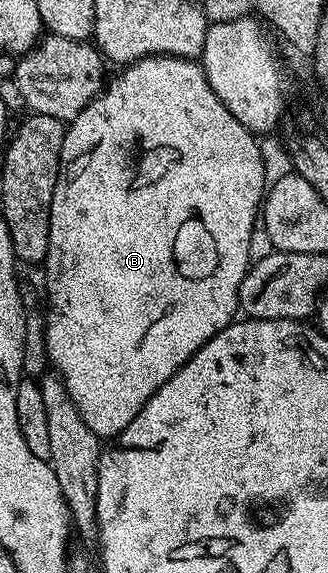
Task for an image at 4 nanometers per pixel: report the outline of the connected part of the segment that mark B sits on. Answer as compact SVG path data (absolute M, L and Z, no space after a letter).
M150 55L147 59L138 59L135 63L125 66L121 71L124 71L121 75L116 75L113 79L111 76L110 82L104 90L88 104L82 113L78 113L75 119L67 124L60 154L60 172L58 173L58 181L54 185L54 197L50 201L48 246L44 252L42 264L44 279L48 282L48 311L46 310L44 324L47 362L51 364L55 374L59 375L66 385L66 391L70 393L70 397L74 397L74 405L78 405L78 413L82 413L82 419L86 421L86 425L90 425L90 429L94 429L94 433L104 441L119 436L120 432L126 429L126 425L130 425L130 421L134 421L134 417L138 417L138 413L146 405L146 401L150 401L150 397L154 397L154 393L159 387L166 385L166 381L170 381L170 377L174 377L174 373L178 373L178 369L182 369L186 365L186 361L190 361L190 357L194 357L194 353L198 353L198 349L202 349L202 345L206 345L206 341L213 339L219 331L226 329L237 318L240 305L240 286L244 280L244 274L247 273L250 266L248 254L250 253L251 231L253 225L258 222L258 212L261 210L266 194L260 139L250 129L246 129L246 125L242 125L242 121L238 121L238 117L234 117L234 113L230 113L230 109L226 109L226 105L222 105L218 93L214 93L214 89L210 89L210 81L204 76L204 68L199 62L180 59L177 55Z

